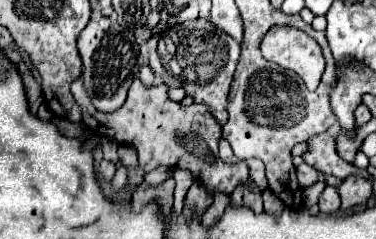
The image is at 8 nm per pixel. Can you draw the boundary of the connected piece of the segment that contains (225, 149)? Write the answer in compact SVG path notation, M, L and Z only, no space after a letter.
M221 138L219 142L219 156L226 163L237 163L239 161L230 144L224 138Z

